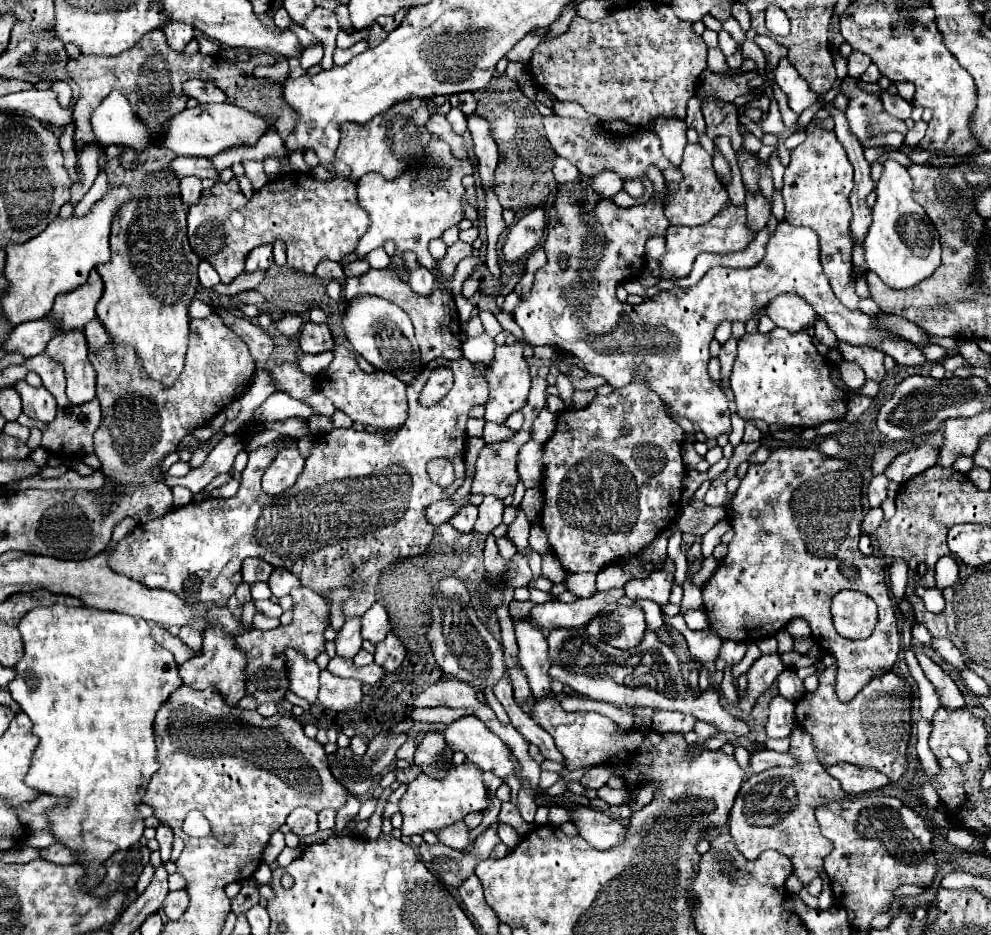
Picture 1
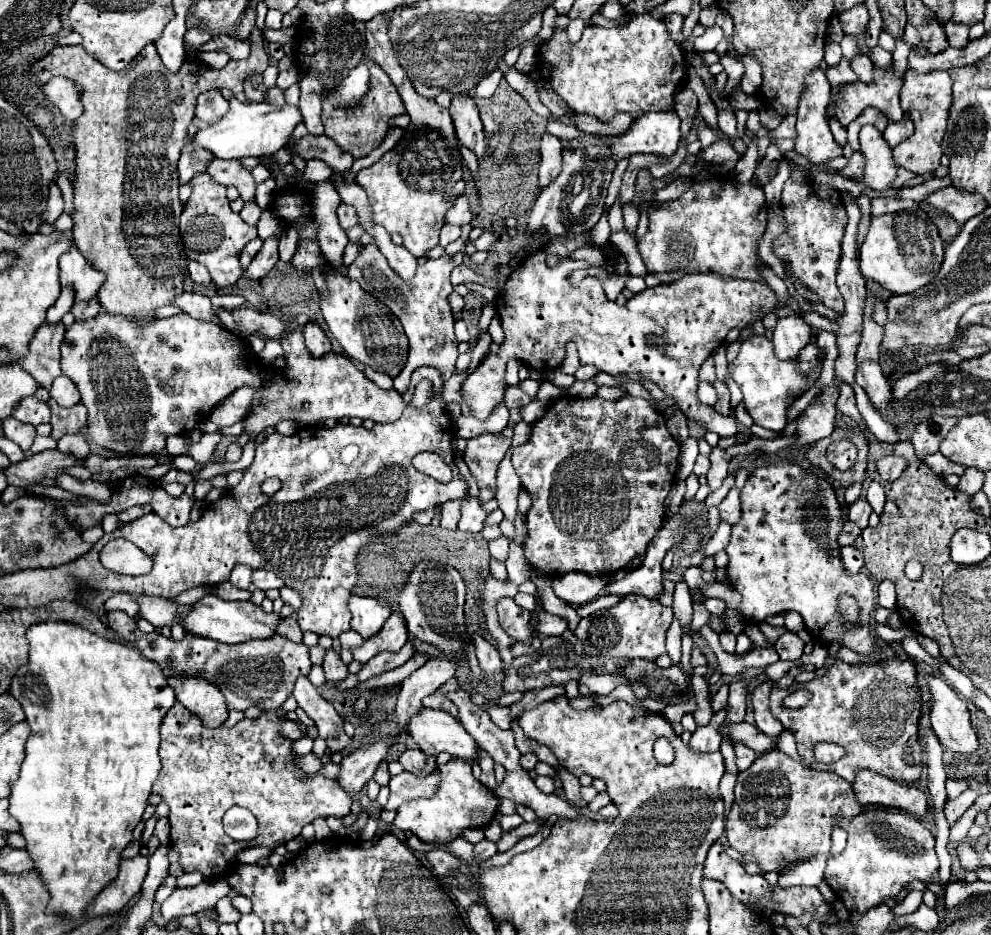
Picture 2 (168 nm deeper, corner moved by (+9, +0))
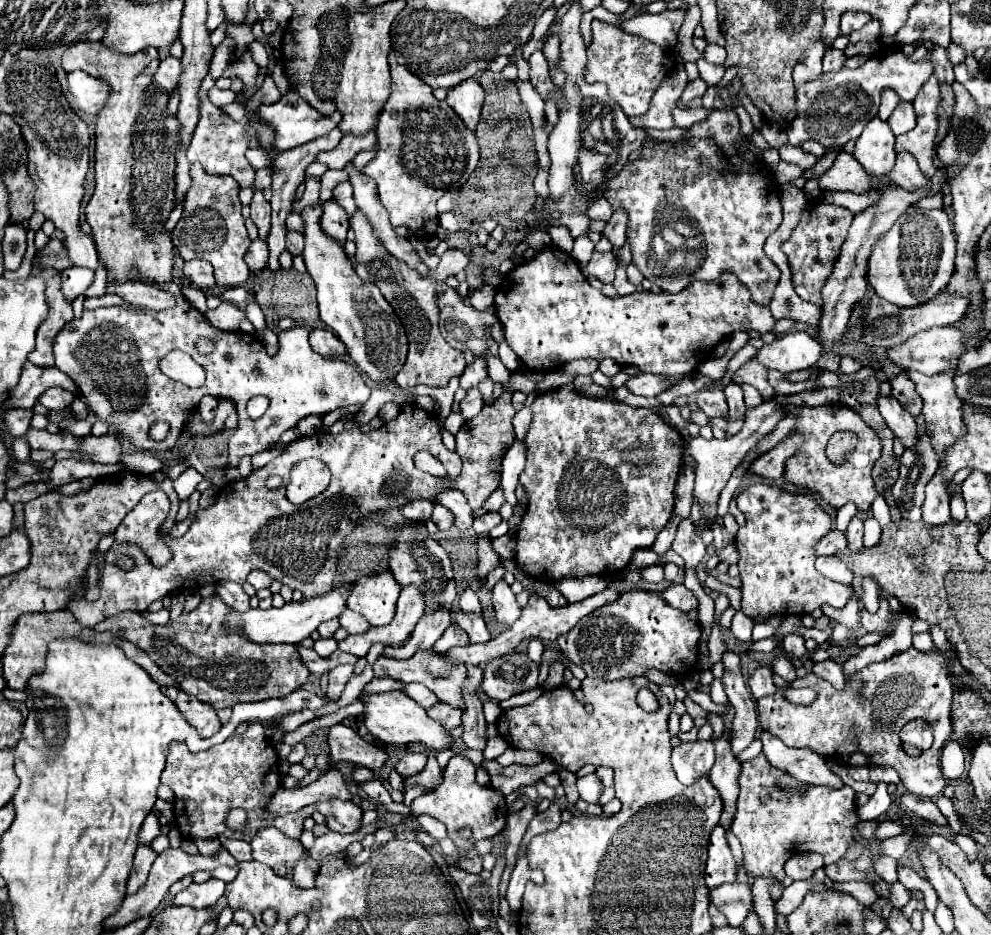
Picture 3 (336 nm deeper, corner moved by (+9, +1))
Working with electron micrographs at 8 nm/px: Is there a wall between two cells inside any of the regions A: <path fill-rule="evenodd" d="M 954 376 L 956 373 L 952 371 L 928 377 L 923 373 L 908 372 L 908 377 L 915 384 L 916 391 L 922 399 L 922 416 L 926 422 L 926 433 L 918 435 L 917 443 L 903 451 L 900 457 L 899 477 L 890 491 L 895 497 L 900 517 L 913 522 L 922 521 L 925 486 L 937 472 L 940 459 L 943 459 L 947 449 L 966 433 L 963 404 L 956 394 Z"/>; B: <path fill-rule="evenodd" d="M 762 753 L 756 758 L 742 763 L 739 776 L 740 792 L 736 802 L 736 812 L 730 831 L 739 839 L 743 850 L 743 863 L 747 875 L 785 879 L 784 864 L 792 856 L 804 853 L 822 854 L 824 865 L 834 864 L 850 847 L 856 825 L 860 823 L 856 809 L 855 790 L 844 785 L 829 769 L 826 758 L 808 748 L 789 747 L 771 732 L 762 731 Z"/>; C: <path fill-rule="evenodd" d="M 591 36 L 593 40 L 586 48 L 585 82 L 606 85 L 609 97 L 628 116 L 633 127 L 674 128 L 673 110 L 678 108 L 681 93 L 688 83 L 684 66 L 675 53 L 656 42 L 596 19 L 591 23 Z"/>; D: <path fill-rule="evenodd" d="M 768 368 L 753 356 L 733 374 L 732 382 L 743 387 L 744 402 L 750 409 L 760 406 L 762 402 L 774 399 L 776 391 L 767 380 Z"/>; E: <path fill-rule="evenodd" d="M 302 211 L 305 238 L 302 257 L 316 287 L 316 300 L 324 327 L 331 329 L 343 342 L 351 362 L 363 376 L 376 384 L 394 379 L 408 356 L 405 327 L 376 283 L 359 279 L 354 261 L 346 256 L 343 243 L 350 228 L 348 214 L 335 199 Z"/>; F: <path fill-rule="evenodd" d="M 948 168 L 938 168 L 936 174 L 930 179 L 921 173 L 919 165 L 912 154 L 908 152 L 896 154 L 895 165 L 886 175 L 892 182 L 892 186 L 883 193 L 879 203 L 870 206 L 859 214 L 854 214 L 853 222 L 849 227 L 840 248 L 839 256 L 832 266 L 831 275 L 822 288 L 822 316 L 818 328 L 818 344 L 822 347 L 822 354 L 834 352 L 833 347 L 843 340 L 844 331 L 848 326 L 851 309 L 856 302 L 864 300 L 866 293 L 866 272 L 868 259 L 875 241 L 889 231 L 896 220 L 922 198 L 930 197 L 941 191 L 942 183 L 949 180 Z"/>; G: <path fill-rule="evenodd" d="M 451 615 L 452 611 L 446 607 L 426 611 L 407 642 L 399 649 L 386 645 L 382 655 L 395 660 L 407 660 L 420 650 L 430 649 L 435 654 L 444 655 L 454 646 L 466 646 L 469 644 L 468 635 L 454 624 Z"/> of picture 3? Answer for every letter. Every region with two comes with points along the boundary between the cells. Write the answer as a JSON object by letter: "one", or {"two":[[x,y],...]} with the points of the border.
{"A":{"two":[[926,433],[931,437],[933,451],[939,459]]},"B":{"two":[[762,752],[773,766],[786,771],[800,781],[829,785],[832,788],[844,785]]},"C":{"two":[[679,62],[654,92],[646,112],[641,115],[630,115],[628,117]]},"D":{"two":[[741,385],[751,385],[760,393],[764,400]]},"E":{"two":[[320,205],[321,212],[318,219],[320,228],[329,237],[342,245]]},"F":{"two":[[930,179],[928,187],[915,190],[905,190],[895,184],[893,185]]},"G":{"two":[[453,624],[442,633],[430,648]]}}

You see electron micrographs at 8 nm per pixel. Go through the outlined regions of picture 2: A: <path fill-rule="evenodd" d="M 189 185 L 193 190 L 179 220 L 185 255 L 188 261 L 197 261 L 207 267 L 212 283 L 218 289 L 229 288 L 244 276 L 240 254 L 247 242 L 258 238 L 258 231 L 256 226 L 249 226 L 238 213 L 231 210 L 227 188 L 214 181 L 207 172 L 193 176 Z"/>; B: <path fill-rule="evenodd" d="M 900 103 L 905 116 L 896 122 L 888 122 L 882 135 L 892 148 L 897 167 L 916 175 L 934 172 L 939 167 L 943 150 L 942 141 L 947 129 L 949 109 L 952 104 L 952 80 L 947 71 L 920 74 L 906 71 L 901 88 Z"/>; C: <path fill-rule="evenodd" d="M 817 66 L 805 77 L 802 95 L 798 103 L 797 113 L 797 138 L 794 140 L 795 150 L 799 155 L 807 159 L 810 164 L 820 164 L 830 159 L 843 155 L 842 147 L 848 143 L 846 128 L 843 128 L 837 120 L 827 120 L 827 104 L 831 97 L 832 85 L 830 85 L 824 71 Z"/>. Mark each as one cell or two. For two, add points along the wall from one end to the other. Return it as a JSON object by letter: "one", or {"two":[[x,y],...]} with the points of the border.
{"A":"one","B":{"two":[[905,115],[911,119],[913,131],[892,148]]},"C":{"two":[[828,120],[832,137],[841,147]]}}

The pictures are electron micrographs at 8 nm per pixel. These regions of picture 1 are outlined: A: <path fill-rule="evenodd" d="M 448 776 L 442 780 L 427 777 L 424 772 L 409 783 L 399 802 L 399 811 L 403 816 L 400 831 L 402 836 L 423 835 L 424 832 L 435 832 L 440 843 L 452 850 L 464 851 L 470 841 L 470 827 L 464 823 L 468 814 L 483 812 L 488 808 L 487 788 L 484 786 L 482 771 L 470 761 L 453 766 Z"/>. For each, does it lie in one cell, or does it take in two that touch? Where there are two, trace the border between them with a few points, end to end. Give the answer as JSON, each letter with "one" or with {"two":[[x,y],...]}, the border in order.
{"A":{"two":[[462,820],[448,823],[434,831]]}}

